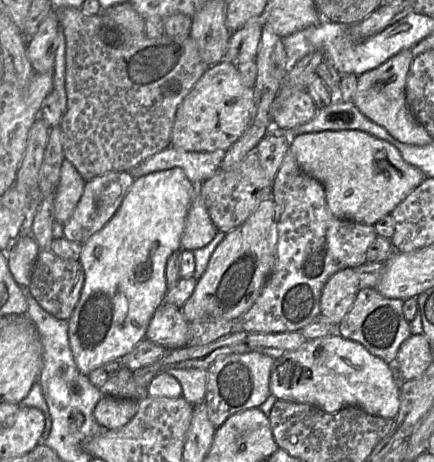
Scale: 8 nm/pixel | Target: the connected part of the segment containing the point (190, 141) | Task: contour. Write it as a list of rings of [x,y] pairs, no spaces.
[[[223,60],[208,68],[177,108],[171,146],[191,152],[226,151],[246,132],[254,116],[253,88],[242,83],[235,63]]]

